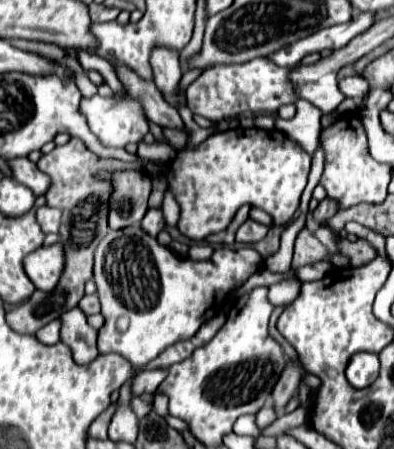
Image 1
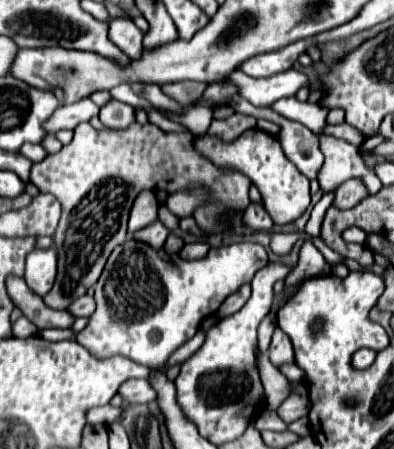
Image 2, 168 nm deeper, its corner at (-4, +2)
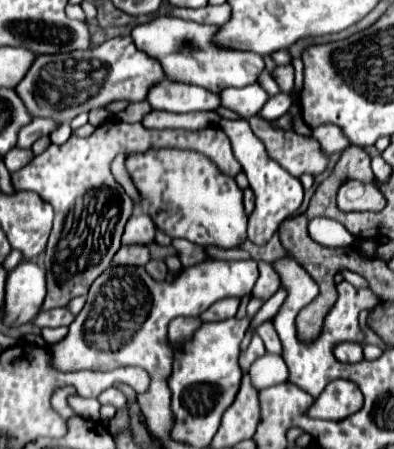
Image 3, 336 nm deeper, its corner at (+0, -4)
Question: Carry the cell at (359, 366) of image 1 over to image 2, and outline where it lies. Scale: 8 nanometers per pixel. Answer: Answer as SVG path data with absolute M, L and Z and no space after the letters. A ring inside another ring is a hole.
M358 349L354 355L352 355L352 367L358 369L358 371L364 371L368 369L376 359L376 351L372 349Z

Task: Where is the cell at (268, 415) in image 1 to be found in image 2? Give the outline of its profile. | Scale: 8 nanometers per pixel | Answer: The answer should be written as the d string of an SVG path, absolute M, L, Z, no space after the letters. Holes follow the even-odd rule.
M290 395L280 407L278 407L278 415L284 423L292 423L294 419L300 419L304 415L308 415L310 411L310 401L302 395Z

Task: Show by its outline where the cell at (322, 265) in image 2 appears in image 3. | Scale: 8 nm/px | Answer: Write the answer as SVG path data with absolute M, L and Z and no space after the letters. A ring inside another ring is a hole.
M278 289L278 293L276 293L270 301L266 301L266 303L262 305L262 309L254 315L254 319L252 319L252 327L258 327L262 319L272 319L272 317L276 315L276 311L280 309L284 295L286 295L286 291L284 291L284 289Z

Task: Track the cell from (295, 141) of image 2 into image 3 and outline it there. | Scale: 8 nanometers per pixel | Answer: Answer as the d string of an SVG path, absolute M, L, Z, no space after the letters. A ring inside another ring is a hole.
M160 81L150 87L146 95L152 109L188 113L188 111L214 111L220 107L220 97L206 91L204 87L184 85L174 81Z

